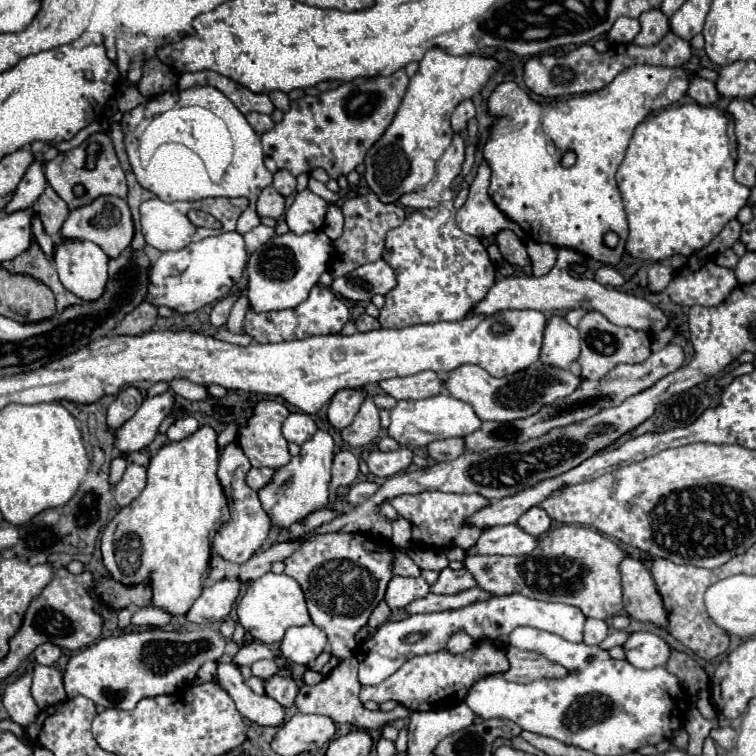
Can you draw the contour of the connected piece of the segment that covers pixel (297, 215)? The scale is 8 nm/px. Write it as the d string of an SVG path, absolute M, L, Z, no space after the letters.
M310 189L300 191L294 197L294 203L286 211L286 223L292 233L302 235L308 231L316 231L324 225L324 215L326 215L328 203L314 195Z

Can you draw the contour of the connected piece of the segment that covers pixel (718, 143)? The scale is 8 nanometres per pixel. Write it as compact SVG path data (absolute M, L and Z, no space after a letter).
M690 102L670 107L644 119L636 127L626 157L616 173L616 181L624 199L624 209L628 213L628 255L642 261L664 261L672 255L690 257L694 251L706 247L728 221L736 219L738 211L748 205L750 189L736 183L736 154L731 151L731 147L726 134L726 117L715 106L704 107Z

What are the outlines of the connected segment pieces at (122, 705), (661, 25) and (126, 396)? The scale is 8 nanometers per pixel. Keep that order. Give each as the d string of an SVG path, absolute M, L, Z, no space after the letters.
M214 627L192 631L150 629L106 637L72 655L64 671L64 687L68 697L84 695L100 707L130 711L144 697L172 695L176 689L188 687L206 661L218 661L222 657L224 645L224 635Z
M652 9L640 15L640 25L642 25L642 31L634 39L634 43L642 47L658 43L666 33L670 33L670 19L660 9Z
M128 387L128 389L120 391L116 401L108 407L108 419L106 421L108 421L110 431L122 427L138 411L140 405L142 405L142 395L136 387Z

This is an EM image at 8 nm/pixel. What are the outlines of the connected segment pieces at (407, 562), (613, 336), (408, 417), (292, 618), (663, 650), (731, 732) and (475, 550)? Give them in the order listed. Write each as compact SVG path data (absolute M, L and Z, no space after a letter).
M396 549L394 551L394 559L396 559L396 565L394 565L394 573L396 575L402 575L402 577L420 577L418 565L406 555L406 551Z
M586 313L578 325L582 337L582 353L578 363L582 365L582 379L602 379L620 363L644 363L650 357L652 337L646 331L636 331L632 327L612 325L602 313Z
M446 393L420 401L398 401L398 405L390 411L390 419L392 419L388 427L390 437L396 439L400 445L408 445L408 447L424 447L436 439L464 437L478 431L482 425L480 417L474 413L474 409L468 403L454 399Z
M266 573L260 579L252 581L244 597L238 603L238 623L254 639L266 645L280 643L288 627L310 623L310 615L308 615L304 593L300 591L300 585L288 575L274 575L274 573Z
M632 633L624 643L624 655L626 661L636 669L652 669L658 665L666 665L670 647L654 633Z
M722 727L722 729L716 729L716 731L712 731L712 735L710 735L714 741L716 741L716 745L720 745L722 749L732 749L734 747L734 741L736 741L736 729L732 729L732 727Z
M502 525L502 527L492 527L482 531L480 539L466 549L466 555L526 555L536 547L536 537L524 533L518 525Z

